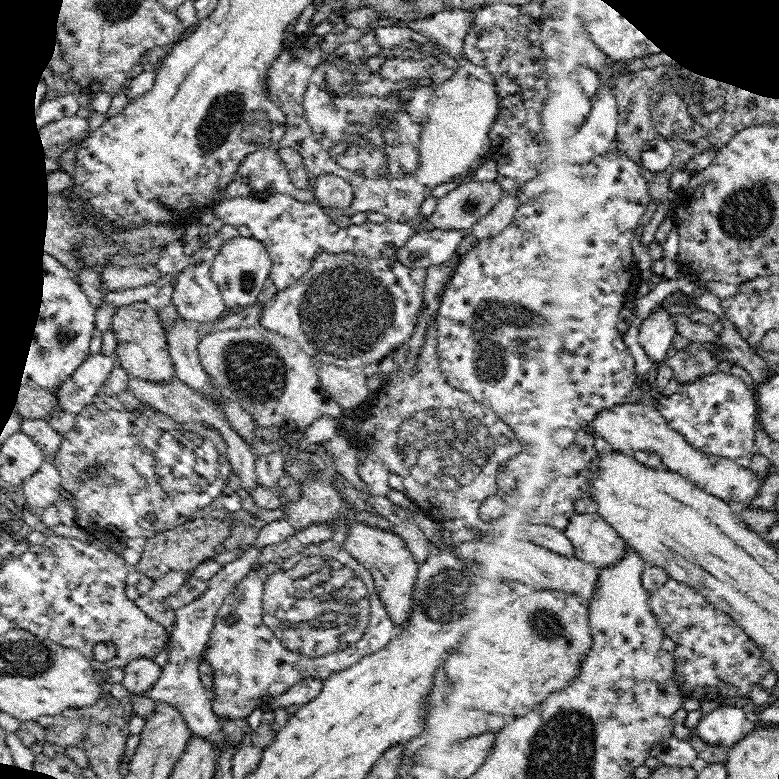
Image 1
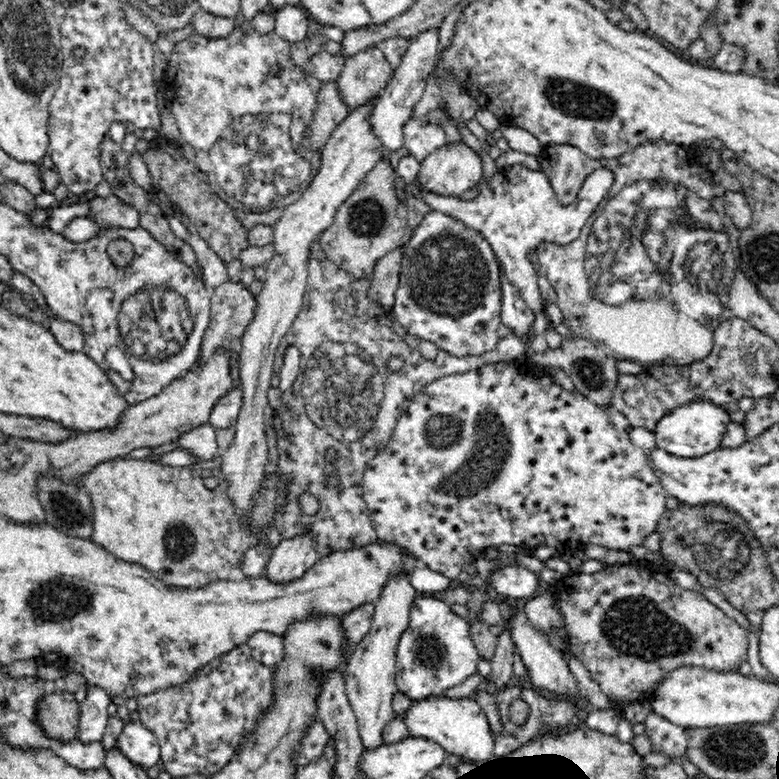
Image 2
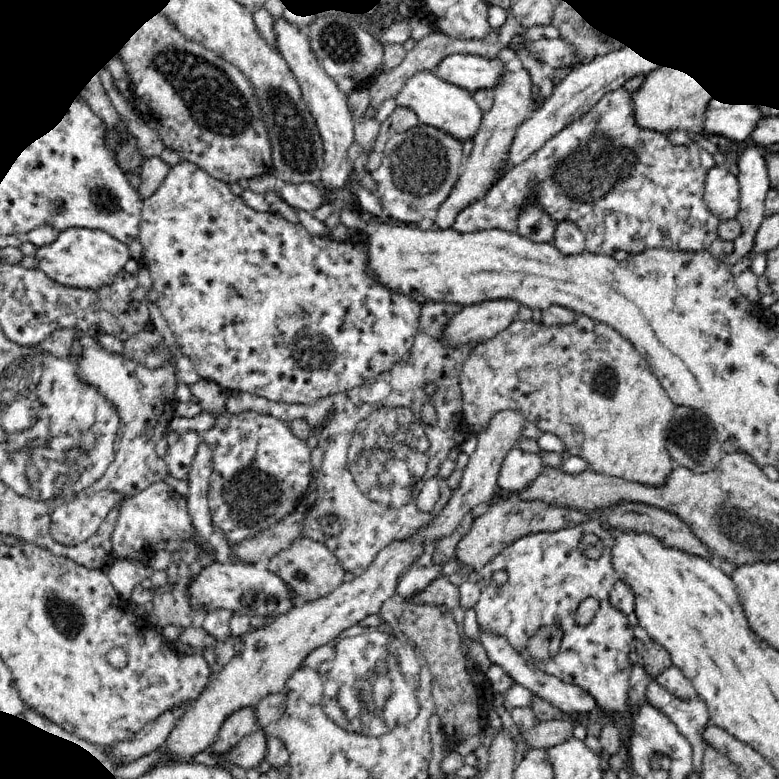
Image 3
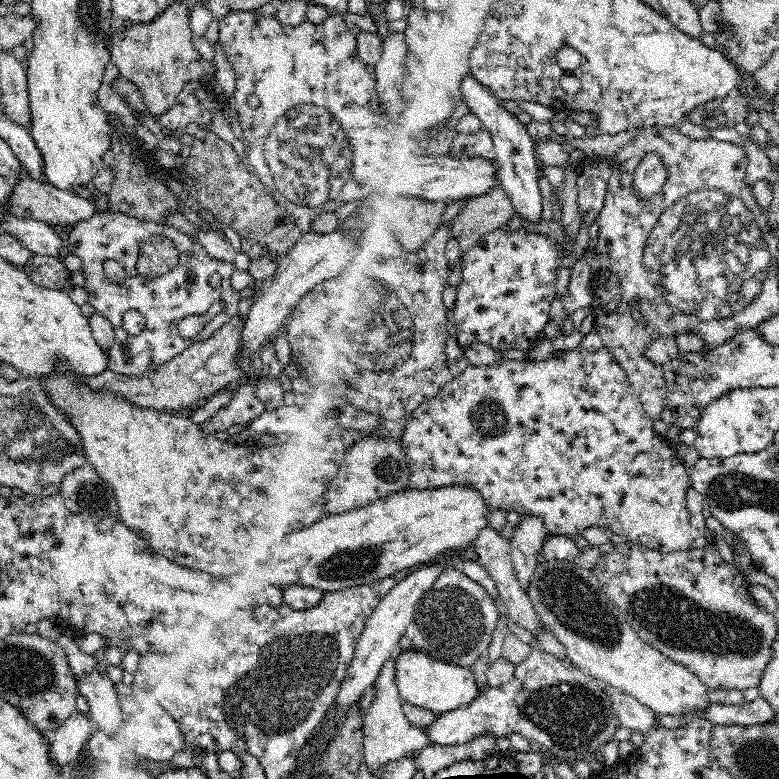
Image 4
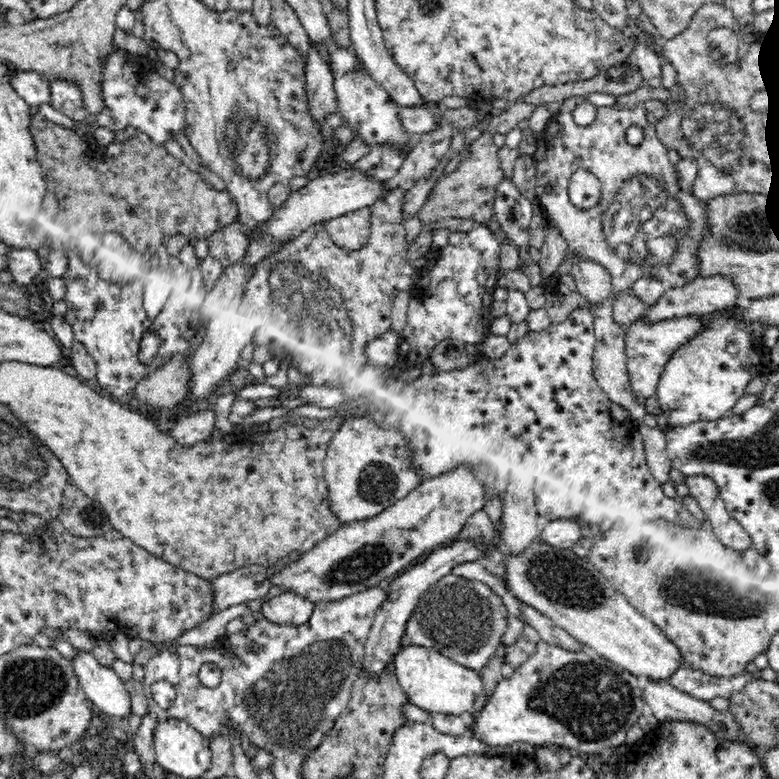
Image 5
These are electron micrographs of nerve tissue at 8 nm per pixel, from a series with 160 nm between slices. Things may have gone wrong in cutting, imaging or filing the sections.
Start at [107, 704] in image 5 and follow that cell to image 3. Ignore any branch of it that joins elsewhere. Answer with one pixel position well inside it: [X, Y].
[753, 180]

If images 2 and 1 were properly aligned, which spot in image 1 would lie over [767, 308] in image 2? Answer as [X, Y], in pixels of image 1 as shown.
[463, 11]

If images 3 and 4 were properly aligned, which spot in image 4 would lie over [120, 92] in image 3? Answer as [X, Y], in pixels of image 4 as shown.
[753, 591]

